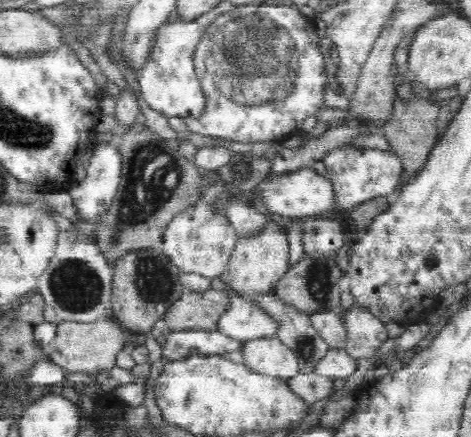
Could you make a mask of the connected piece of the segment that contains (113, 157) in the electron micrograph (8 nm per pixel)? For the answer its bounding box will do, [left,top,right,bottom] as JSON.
[68,141,122,222]

